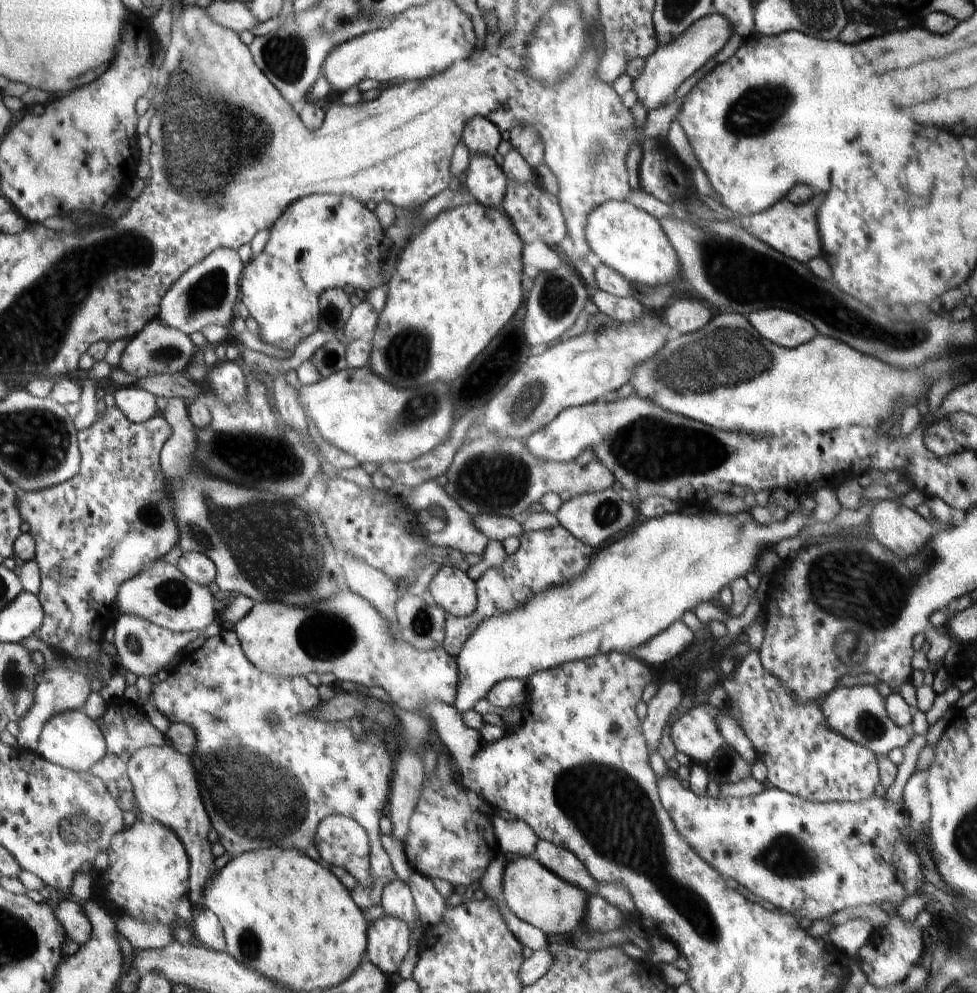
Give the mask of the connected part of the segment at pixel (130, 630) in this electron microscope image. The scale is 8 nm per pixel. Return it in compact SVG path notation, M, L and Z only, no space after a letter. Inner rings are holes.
M134 614L121 616L113 621L114 641L112 644L116 648L116 657L113 659L114 666L124 675L135 674L137 678L146 677L150 679L152 674L156 674L160 668L164 668L170 658L184 648L188 642L192 642L197 637L196 633L180 633L167 630L165 627L157 626L144 618L138 618Z

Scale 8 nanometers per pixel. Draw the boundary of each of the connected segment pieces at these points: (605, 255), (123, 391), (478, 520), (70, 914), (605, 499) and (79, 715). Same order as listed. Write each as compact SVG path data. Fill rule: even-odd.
M628 200L604 202L588 214L586 239L595 261L610 266L631 284L659 286L664 282L669 284L683 274L676 250L670 245L658 220Z
M119 386L113 394L116 406L129 422L141 424L157 416L156 397L138 386Z
M478 514L472 516L472 524L476 532L486 536L488 541L504 542L510 537L522 538L524 532L523 524L517 522L510 516L494 516L494 514Z
M62 898L57 907L57 918L61 920L62 927L65 928L67 937L74 940L80 947L90 941L89 933L93 928L90 926L90 918L86 915L84 907L78 902Z
M612 486L602 492L573 496L558 510L557 518L560 526L570 530L570 533L574 534L574 538L578 538L579 542L596 548L612 536L616 536L618 532L624 532L636 524L638 515L638 505L627 495L625 489L616 491Z
M66 710L66 713L56 714L46 722L41 737L38 738L36 752L54 765L86 773L105 758L108 748L105 746L105 734L101 731L100 724L82 710Z

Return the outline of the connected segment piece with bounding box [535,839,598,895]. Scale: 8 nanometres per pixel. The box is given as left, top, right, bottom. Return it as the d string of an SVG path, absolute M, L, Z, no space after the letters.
M540 839L536 844L535 856L542 866L546 866L553 874L558 874L558 878L580 886L589 895L598 895L596 879L586 870L584 863L564 846Z

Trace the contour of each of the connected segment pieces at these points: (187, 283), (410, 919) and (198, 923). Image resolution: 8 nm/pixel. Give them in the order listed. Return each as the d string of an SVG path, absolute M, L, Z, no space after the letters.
M218 248L205 261L194 266L161 299L159 305L160 320L166 326L191 334L208 327L232 326L235 319L236 302L239 297L239 279L241 278L246 258L236 250Z
M400 878L390 882L384 890L380 906L385 914L400 918L408 927L418 923L417 911L408 884L404 884Z
M206 908L194 909L194 936L204 944L208 950L225 951L224 932L218 918Z

